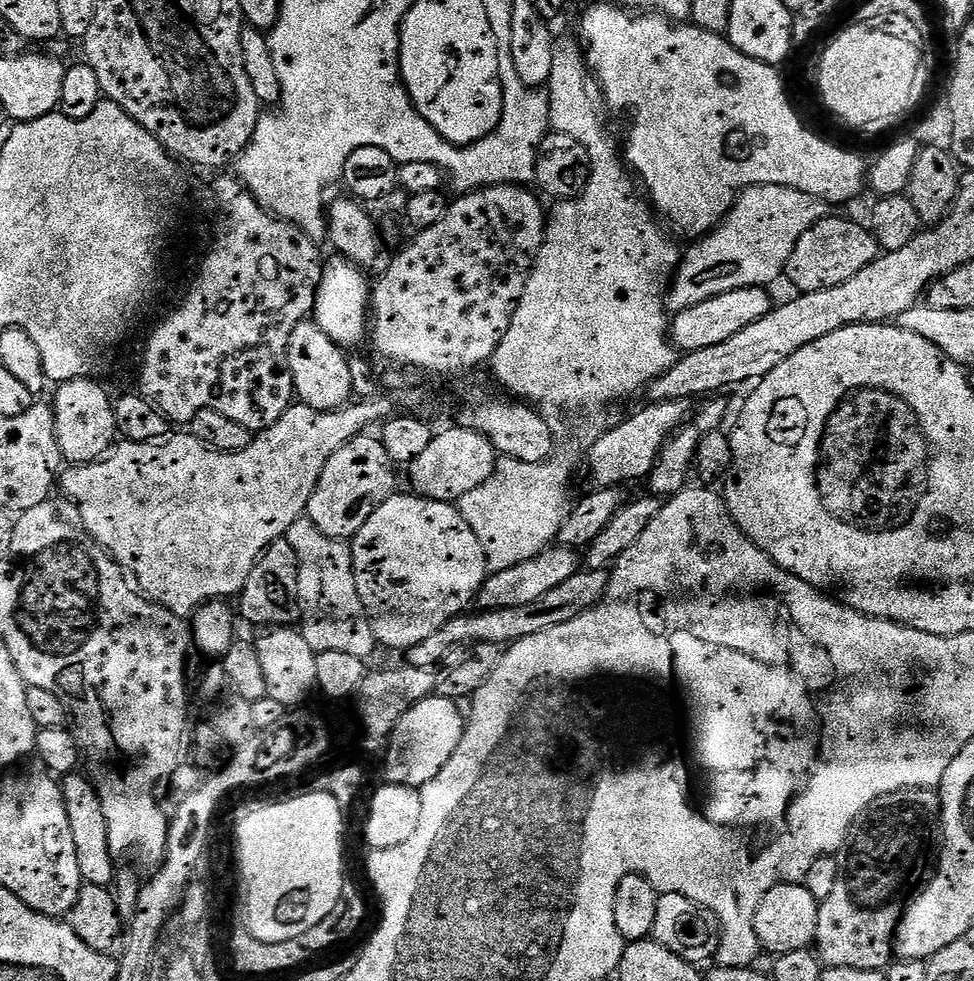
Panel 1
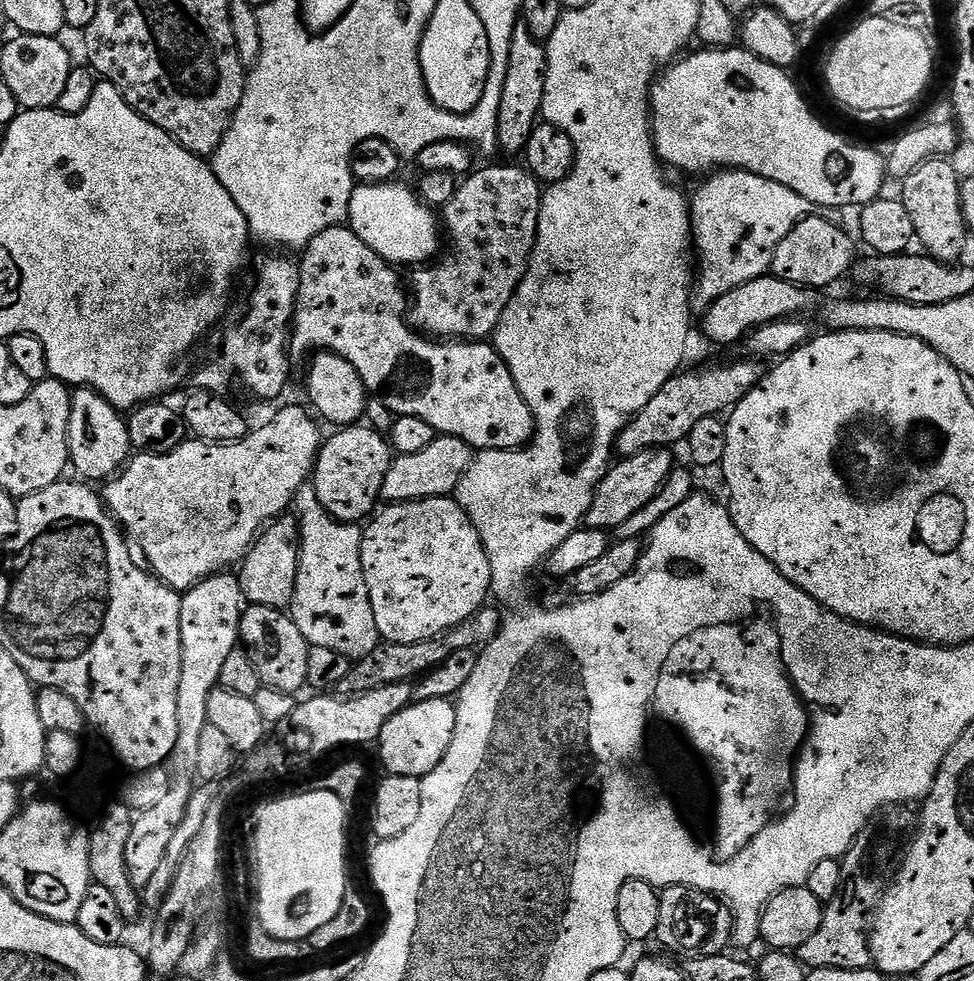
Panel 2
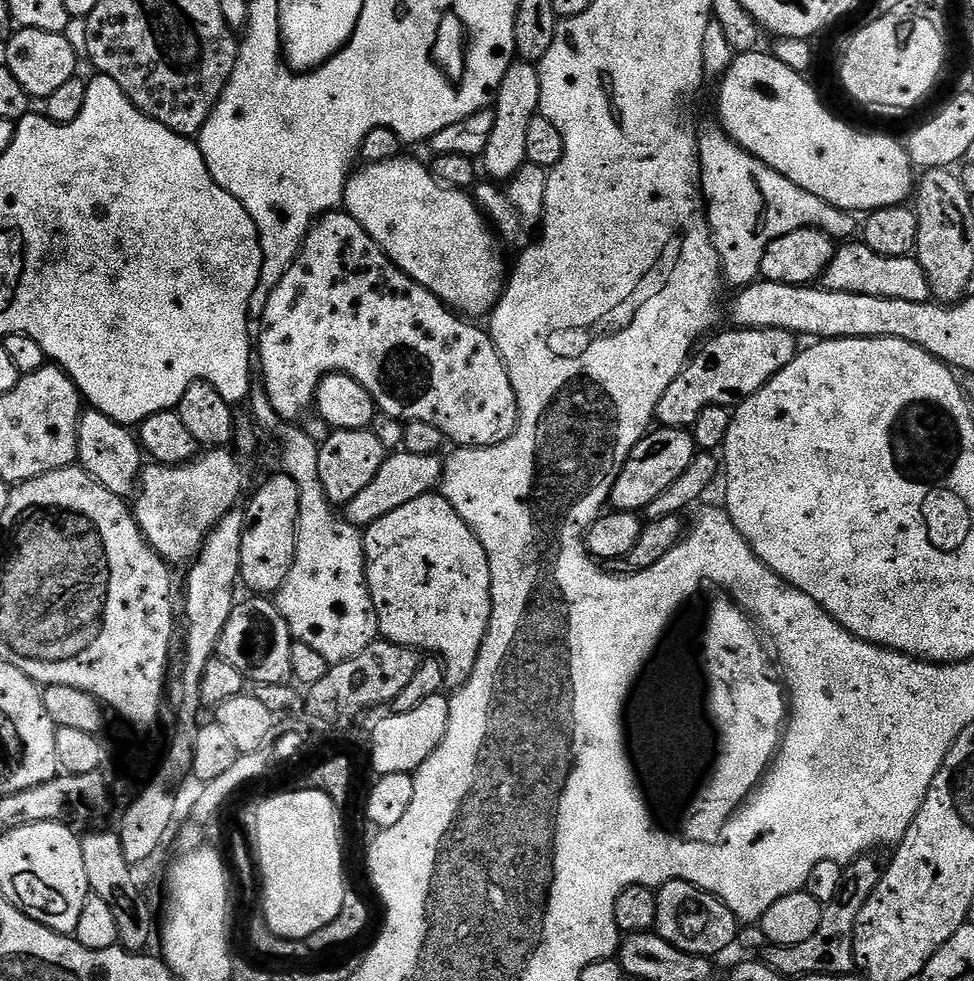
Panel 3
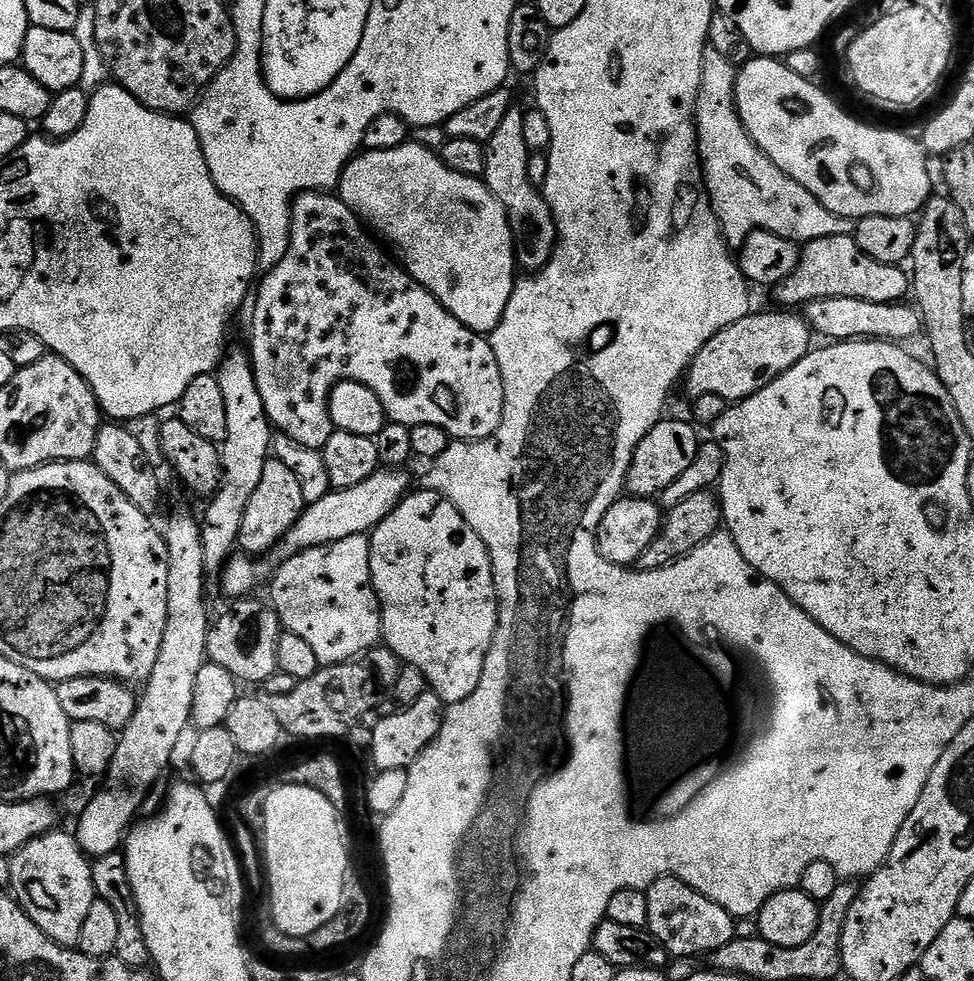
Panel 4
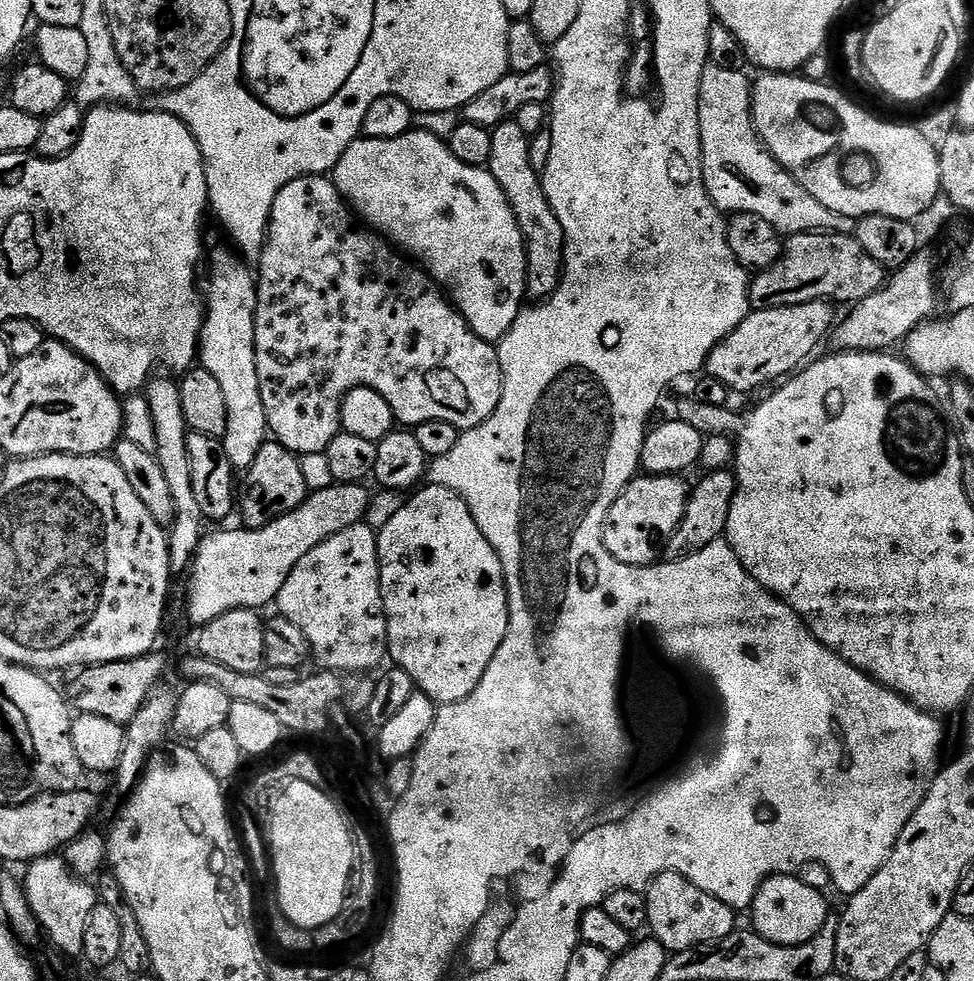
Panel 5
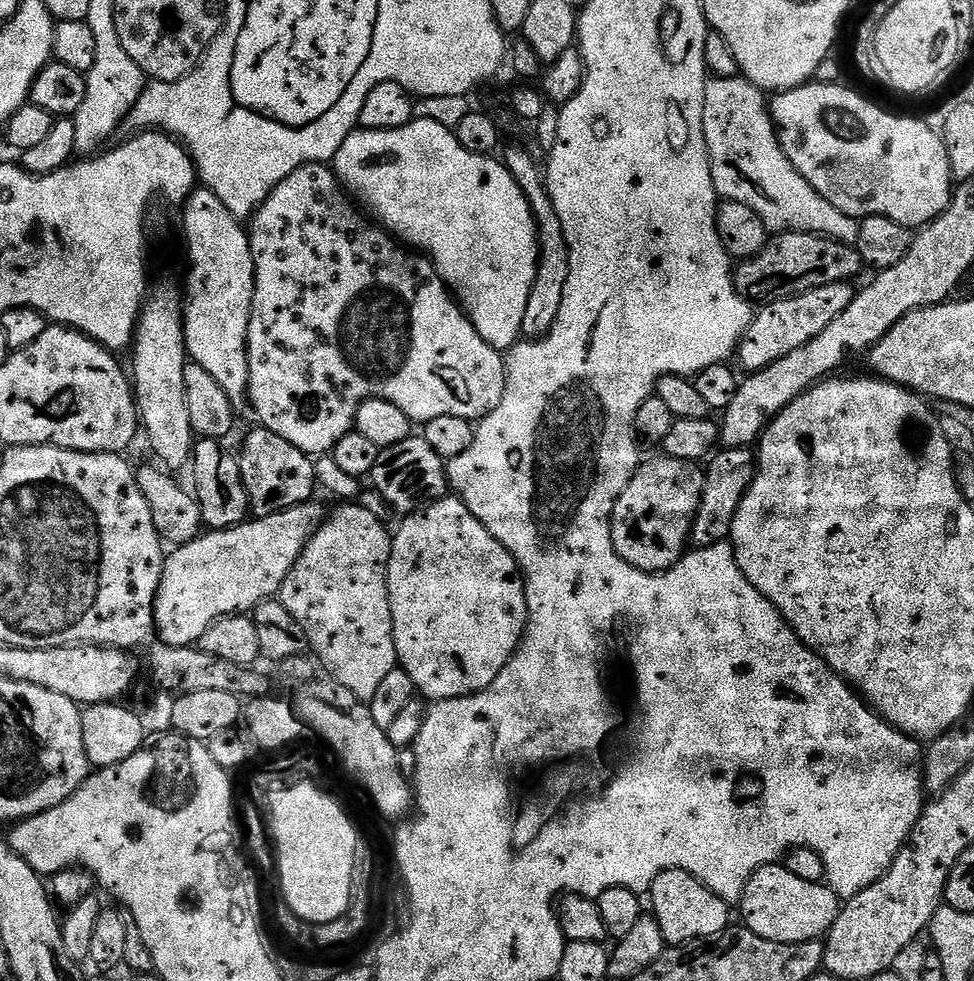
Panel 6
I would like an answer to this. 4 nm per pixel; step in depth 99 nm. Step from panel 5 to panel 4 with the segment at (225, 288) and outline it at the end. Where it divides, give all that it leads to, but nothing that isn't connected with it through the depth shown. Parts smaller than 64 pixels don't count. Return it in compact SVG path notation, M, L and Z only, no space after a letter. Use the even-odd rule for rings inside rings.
M240 348L225 351L218 369L218 379L222 386L222 398L226 401L226 438L219 445L222 458L222 478L220 489L211 497L208 509L202 515L202 558L209 574L223 569L237 547L242 518L250 497L262 478L262 470L270 459L274 429L268 421L266 406L262 406L262 394L258 394L258 382L252 369L252 358Z

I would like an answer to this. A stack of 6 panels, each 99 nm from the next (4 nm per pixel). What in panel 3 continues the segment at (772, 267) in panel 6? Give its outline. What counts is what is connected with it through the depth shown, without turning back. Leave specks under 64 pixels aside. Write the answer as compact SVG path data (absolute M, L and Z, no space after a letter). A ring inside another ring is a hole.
M844 242L836 249L822 277L822 287L842 294L862 294L870 298L890 298L902 302L929 303L932 291L922 266L912 256L874 254L863 242Z

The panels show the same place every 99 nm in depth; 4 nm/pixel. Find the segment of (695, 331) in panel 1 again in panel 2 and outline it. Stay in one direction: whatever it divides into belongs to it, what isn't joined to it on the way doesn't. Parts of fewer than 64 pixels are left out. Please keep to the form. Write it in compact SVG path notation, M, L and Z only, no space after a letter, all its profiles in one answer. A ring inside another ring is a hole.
M767 275L754 278L754 282L746 282L730 294L722 294L718 302L710 306L710 310L702 317L704 323L704 336L713 340L716 344L736 344L745 339L756 329L766 326L775 320L786 320L799 317L812 304L813 293L799 288L785 280L779 280L777 276Z

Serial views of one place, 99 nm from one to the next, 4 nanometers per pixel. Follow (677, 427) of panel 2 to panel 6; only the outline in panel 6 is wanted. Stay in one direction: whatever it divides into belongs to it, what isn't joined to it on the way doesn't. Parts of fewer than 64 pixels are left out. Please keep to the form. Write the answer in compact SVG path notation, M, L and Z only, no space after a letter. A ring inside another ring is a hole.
M849 281L834 282L826 286L818 286L814 290L806 290L797 296L791 296L785 300L774 300L763 305L764 308L753 315L746 334L740 340L740 347L736 349L734 356L745 369L745 373L751 374L778 362L785 354L798 350L798 346L806 346L810 338L818 338L857 294L857 289Z

